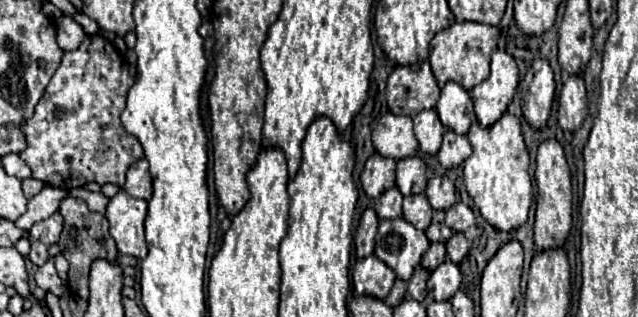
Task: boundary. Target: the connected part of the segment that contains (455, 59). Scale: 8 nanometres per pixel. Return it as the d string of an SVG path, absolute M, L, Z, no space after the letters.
M469 20L455 22L449 28L445 28L443 32L439 32L431 40L431 48L429 48L429 62L431 62L433 74L439 86L443 88L447 80L453 80L461 84L465 90L471 90L475 84L485 80L485 76L489 76L489 56L493 48L497 46L497 38L499 38L497 26L469 22Z

